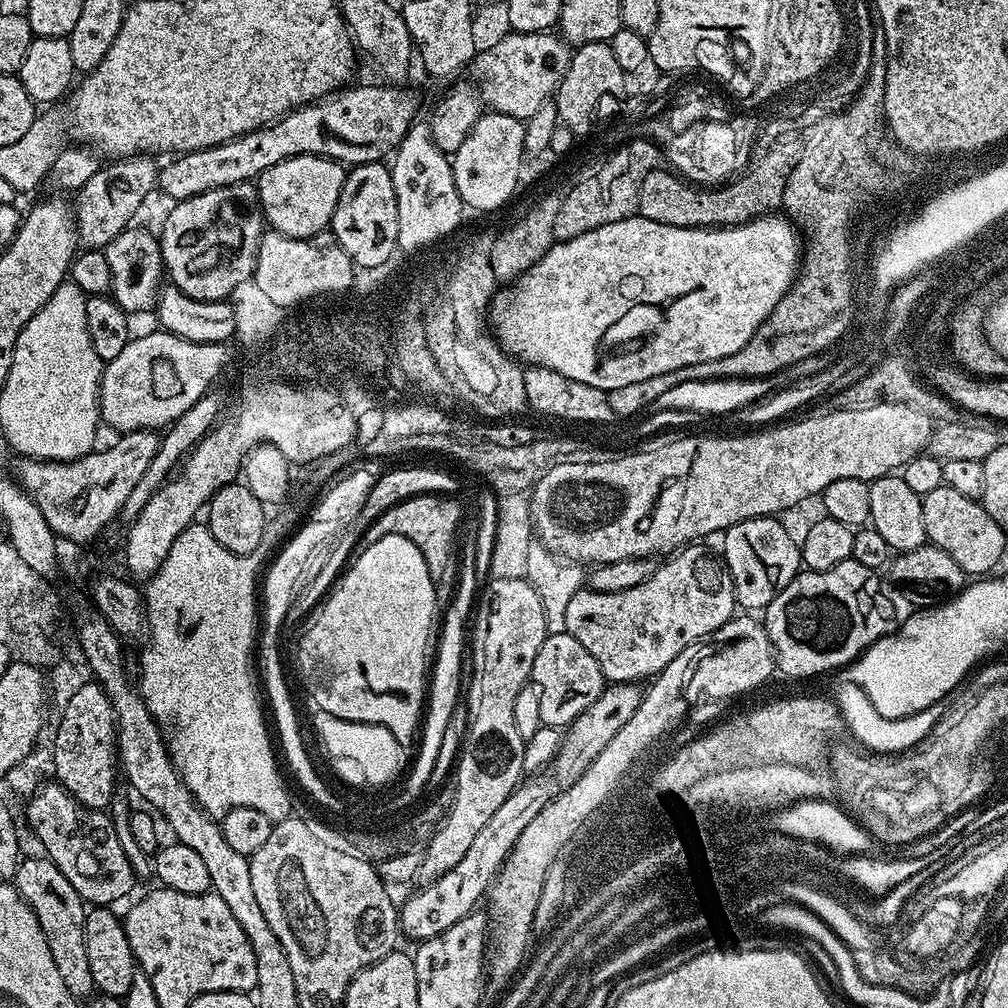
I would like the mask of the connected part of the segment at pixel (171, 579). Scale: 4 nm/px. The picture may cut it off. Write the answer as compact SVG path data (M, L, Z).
M194 522L189 528L182 530L182 534L178 534L178 538L170 546L170 554L166 554L166 558L158 566L158 570L147 577L145 584L148 585L143 585L142 588L144 607L146 609L146 641L148 640L148 649L145 650L144 657L140 660L140 685L138 682L138 691L144 697L150 714L156 719L161 729L169 730L168 728L172 728L172 733L169 731L166 736L168 754L172 757L172 764L176 768L176 772L186 782L186 786L196 796L196 801L210 815L223 818L226 813L238 806L250 806L254 810L262 810L262 814L266 814L266 818L279 822L287 820L293 815L292 800L288 797L288 788L284 785L283 778L280 777L281 765L278 763L278 752L274 747L273 737L270 735L270 724L266 719L266 708L262 703L262 692L258 687L257 677L256 680L252 677L252 664L248 661L248 655L251 652L253 655L254 652L254 634L252 638L252 631L255 630L256 632L258 628L258 577L262 572L260 558L262 558L260 552L251 552L245 556L239 556L230 550L226 550L226 546L222 546L222 542L218 542L218 538L214 538L214 534L210 534L207 523L204 522Z

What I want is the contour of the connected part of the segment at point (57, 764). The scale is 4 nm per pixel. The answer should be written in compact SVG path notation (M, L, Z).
M86 682L82 687L76 691L74 698L70 698L68 703L63 705L60 716L60 725L56 728L56 737L52 740L52 768L56 771L55 779L68 791L69 796L73 796L78 803L84 805L86 808L94 808L97 810L104 810L112 803L116 790L116 774L118 778L118 747L116 745L116 712L112 709L112 700L104 693L104 689L95 682Z

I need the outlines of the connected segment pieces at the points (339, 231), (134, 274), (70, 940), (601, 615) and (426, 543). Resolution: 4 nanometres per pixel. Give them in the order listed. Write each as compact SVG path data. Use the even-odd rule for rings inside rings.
M387 163L357 164L345 175L330 231L357 269L381 265L395 257L398 252L398 204Z
M129 226L118 234L102 250L112 275L110 295L116 305L129 314L150 313L157 307L165 279L164 259L160 253L160 241L143 226Z
M47 858L21 859L16 865L14 887L19 890L20 897L34 910L34 918L38 918L42 934L46 934L46 946L50 946L54 966L58 966L58 974L68 993L73 998L91 997L96 983L94 974L90 974L90 958L86 958L86 905L78 890L74 890L70 882L66 882L66 874L62 874L62 870L58 870L58 866L54 866L54 862Z
M685 546L671 557L669 564L661 563L656 572L642 582L642 586L634 586L634 590L626 590L618 594L602 594L581 590L570 598L566 605L564 630L569 632L586 650L590 650L594 662L602 670L605 681L613 684L631 684L642 682L647 678L655 678L671 660L686 650L702 637L709 636L718 630L727 620L733 619L737 611L736 591L719 555L711 556L704 546Z
M420 495L410 497L408 500L402 501L393 508L386 510L380 517L373 521L371 526L365 530L362 540L365 545L378 542L378 538L386 538L386 534L398 534L402 538L410 538L410 542L414 542L414 546L418 546L418 550L422 550L422 558L426 558L426 570L430 570L433 578L440 578L440 575L448 568L452 556L454 560L454 549L456 548L456 531L458 530L460 517L462 513L462 504L449 498L447 495Z

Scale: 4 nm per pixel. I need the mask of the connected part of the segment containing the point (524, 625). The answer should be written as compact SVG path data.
M504 578L489 579L489 584L483 585L474 608L476 629L470 632L470 647L472 650L472 679L466 684L466 703L468 706L468 731L464 735L464 747L456 761L454 769L454 784L452 804L441 821L432 839L423 851L422 866L418 873L424 882L437 880L446 870L452 870L462 862L466 850L474 843L472 836L478 838L478 830L490 822L494 810L510 798L525 775L524 745L526 741L518 734L518 726L514 726L514 698L518 698L518 690L529 683L532 678L534 658L538 658L538 650L542 650L542 642L549 636L546 630L546 614L542 610L542 598L538 598L538 590L527 579Z

